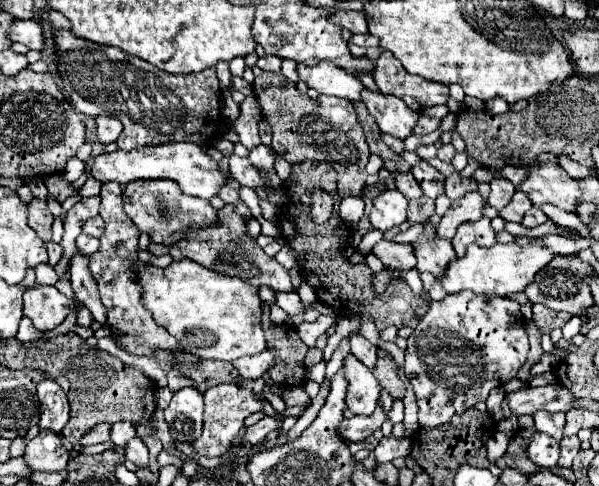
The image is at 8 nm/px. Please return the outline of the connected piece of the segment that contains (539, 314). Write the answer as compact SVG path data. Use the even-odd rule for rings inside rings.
M533 304L533 320L541 332L553 332L555 328L563 328L571 320L571 314L549 310L543 304Z

